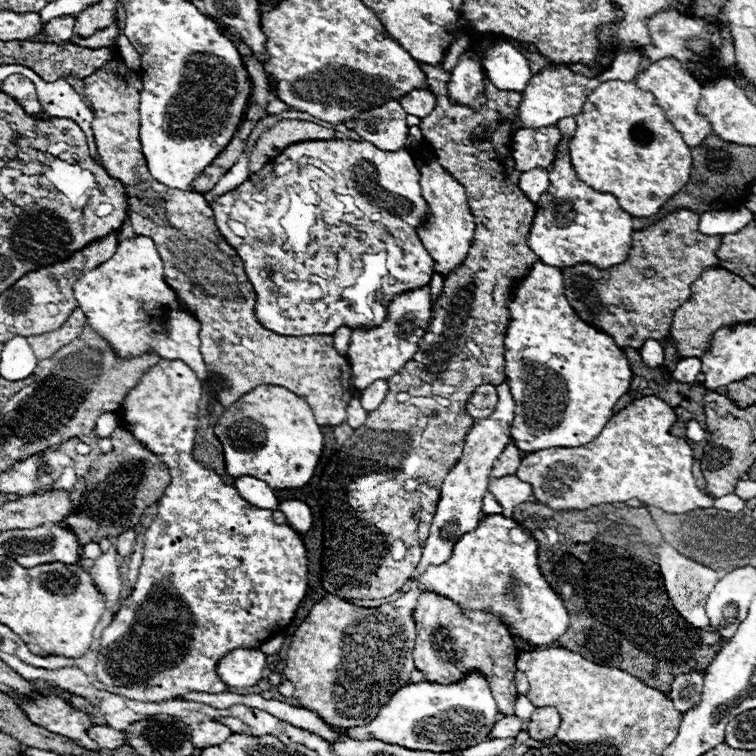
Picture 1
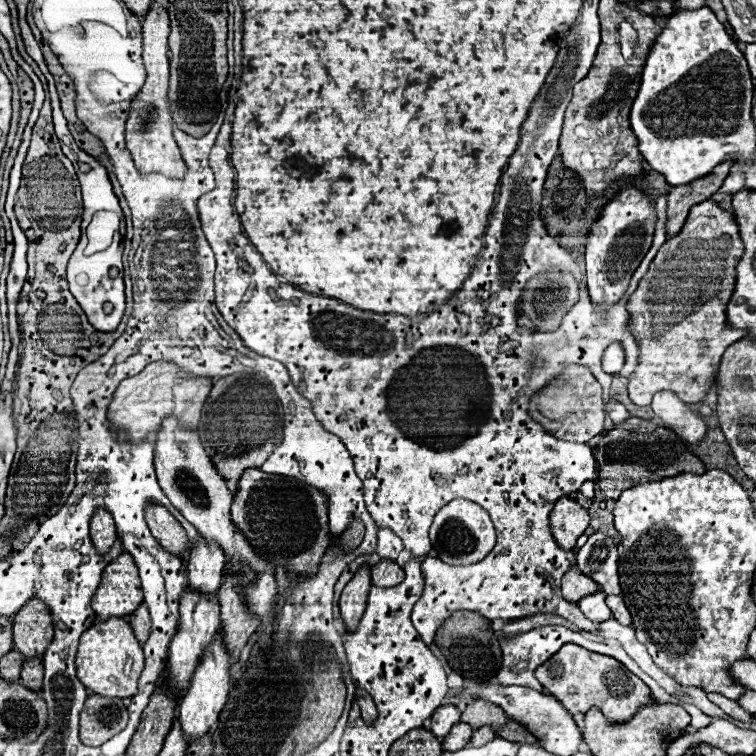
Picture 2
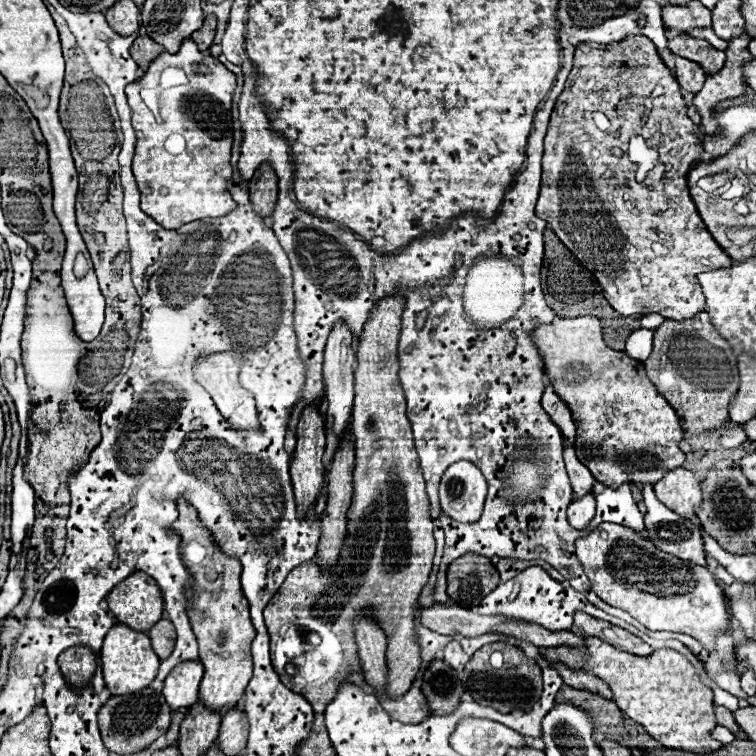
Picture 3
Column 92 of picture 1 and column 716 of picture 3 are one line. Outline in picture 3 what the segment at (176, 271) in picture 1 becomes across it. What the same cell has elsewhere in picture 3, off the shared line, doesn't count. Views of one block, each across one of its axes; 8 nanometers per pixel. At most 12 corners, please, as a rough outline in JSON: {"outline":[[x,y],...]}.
{"outline":[[746,30],[726,48],[724,68],[694,96],[702,130],[714,134],[722,100],[744,96],[744,62],[752,62]]}

